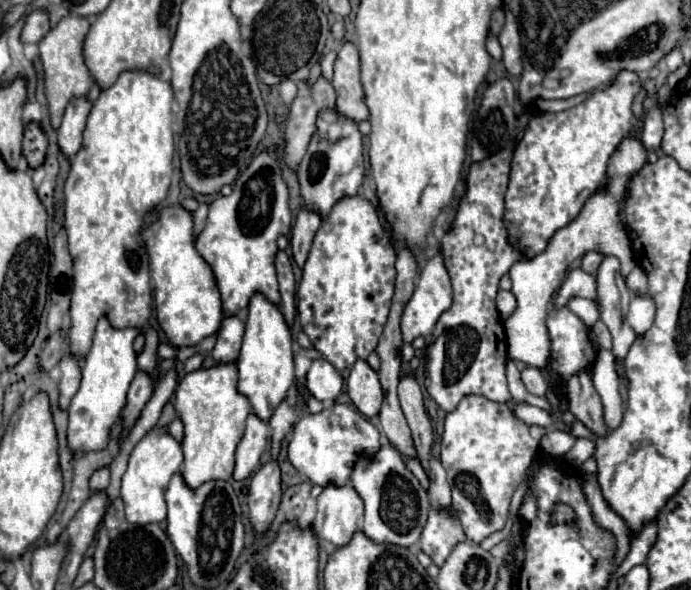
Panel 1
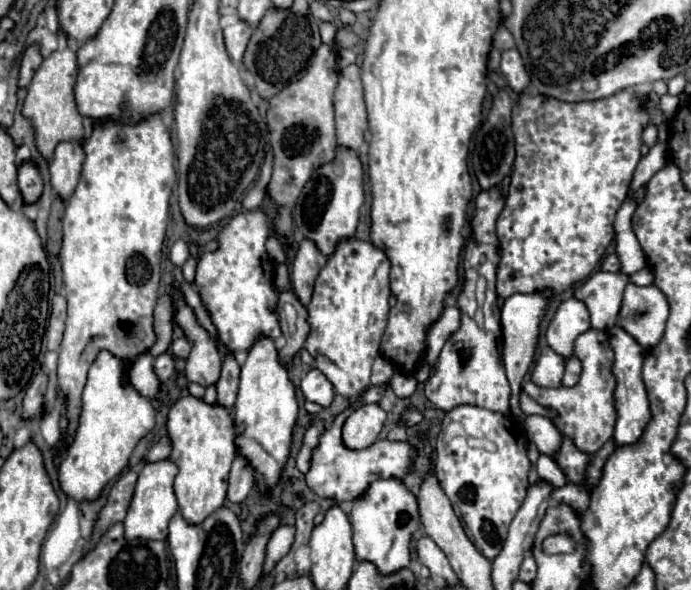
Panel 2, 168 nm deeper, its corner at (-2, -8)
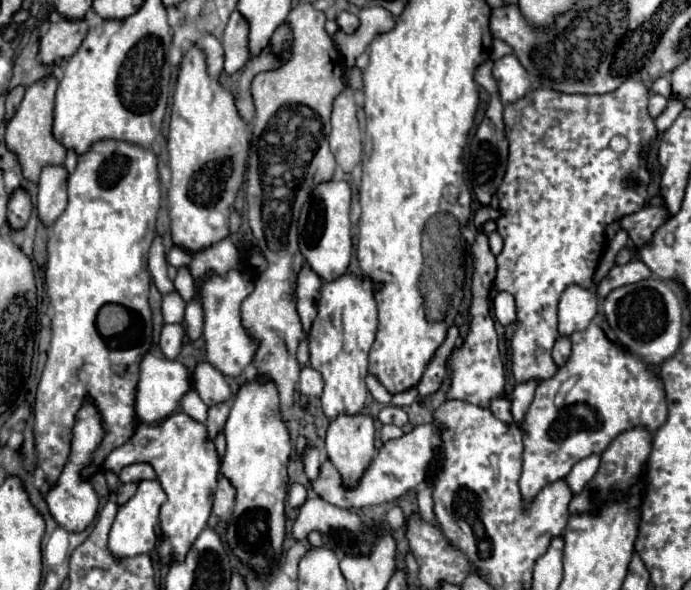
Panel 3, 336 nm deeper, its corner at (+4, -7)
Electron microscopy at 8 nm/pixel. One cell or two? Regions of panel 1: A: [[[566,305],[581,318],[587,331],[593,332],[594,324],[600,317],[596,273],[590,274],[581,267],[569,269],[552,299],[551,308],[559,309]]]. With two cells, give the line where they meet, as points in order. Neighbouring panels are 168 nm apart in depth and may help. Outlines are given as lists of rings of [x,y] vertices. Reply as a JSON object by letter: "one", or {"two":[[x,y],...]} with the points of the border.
{"A":{"two":[[565,304],[573,297],[580,296],[591,300],[598,310]]}}

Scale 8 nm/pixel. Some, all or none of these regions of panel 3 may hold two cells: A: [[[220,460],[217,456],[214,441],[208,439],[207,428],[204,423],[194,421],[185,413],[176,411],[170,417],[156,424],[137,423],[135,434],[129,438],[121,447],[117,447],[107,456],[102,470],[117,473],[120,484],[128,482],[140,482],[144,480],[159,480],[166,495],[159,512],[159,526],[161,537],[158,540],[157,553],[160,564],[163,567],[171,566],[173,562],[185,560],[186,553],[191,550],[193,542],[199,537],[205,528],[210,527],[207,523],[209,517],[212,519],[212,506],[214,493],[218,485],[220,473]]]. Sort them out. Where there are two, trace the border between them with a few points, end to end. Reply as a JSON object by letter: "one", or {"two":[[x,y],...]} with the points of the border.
{"A":{"two":[[119,473],[128,464],[146,462],[158,479]]}}

